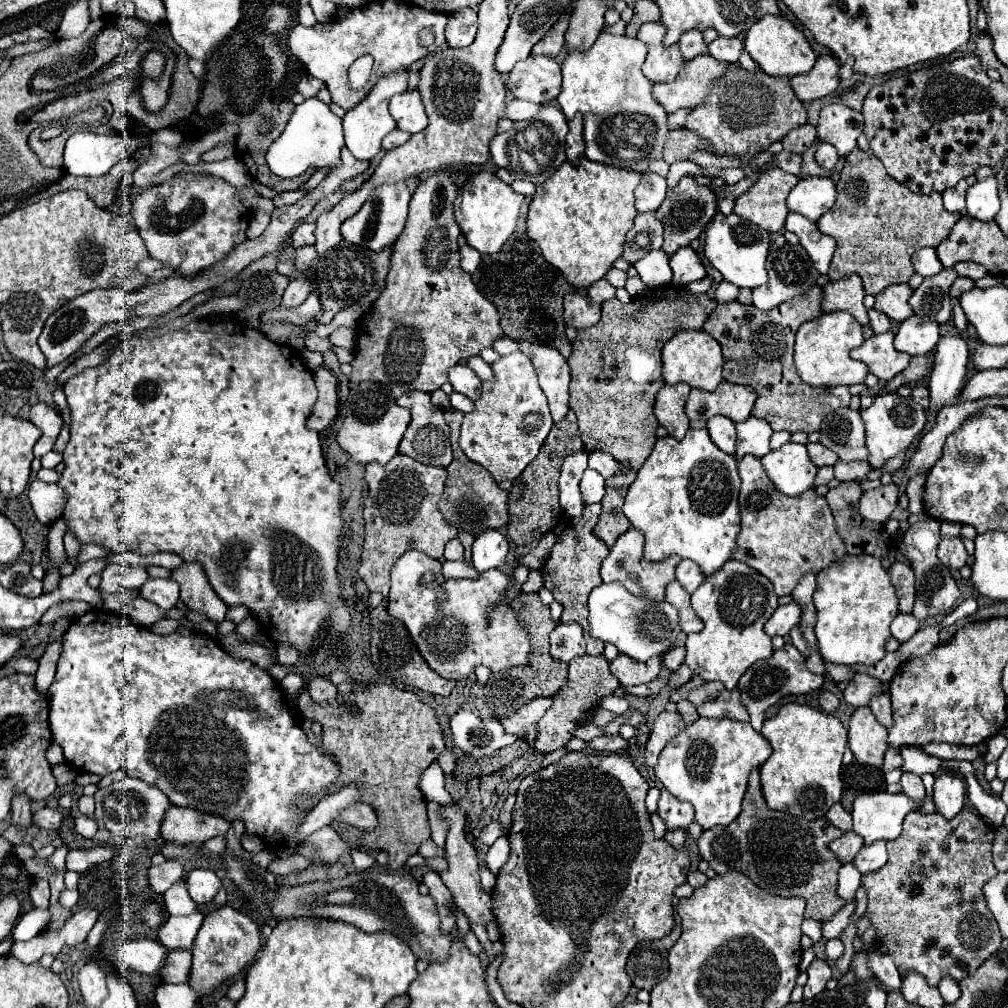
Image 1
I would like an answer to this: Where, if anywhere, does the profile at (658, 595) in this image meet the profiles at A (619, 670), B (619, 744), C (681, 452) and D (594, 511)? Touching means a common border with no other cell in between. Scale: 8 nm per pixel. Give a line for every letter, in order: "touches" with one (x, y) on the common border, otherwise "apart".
A: apart
B: apart
C: touches (644, 545)
D: touches (601, 564)

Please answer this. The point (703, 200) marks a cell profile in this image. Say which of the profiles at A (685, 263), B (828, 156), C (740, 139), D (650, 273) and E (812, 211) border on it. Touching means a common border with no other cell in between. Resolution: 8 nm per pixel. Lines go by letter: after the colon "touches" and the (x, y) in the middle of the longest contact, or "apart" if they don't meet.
A: touches (679, 248)
B: apart
C: apart
D: touches (665, 252)
E: apart

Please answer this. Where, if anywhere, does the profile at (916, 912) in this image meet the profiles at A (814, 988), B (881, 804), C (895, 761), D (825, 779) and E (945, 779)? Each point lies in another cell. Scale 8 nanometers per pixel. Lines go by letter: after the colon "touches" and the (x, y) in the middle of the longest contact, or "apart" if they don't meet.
A: apart
B: touches (902, 825)
C: apart
D: apart
E: touches (949, 818)

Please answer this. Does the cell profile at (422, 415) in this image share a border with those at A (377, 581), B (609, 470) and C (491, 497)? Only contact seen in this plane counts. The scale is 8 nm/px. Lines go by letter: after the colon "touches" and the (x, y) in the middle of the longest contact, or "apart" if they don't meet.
A: touches (420, 461)
B: apart
C: touches (449, 438)

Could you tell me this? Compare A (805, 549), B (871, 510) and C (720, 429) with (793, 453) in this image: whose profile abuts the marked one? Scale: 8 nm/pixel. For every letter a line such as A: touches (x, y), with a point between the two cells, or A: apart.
A: touches (777, 487)
B: apart
C: apart

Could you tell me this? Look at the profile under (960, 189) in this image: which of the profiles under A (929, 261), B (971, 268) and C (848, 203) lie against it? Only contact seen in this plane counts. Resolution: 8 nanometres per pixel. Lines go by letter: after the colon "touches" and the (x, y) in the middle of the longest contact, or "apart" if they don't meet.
A: apart
B: apart
C: touches (945, 207)

